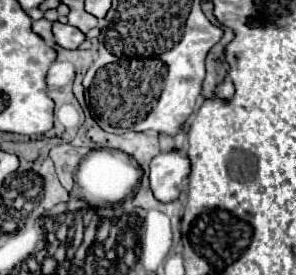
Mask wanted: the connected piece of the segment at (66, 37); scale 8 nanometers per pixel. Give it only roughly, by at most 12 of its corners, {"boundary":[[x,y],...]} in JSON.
{"boundary":[[52,24],[54,42],[68,50],[86,36],[70,24]]}

